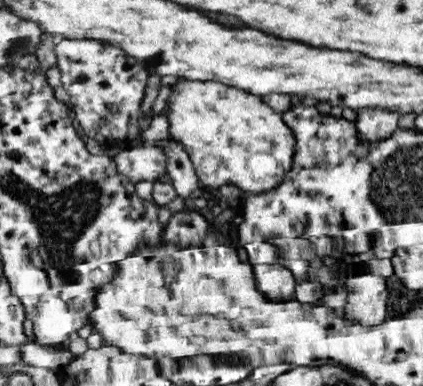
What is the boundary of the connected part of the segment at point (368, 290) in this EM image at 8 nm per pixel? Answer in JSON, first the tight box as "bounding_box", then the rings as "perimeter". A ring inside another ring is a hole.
{"bounding_box":[346,270,387,323],"perimeter":[[[368,270],[365,275],[349,277],[346,288],[346,315],[361,319],[362,323],[379,323],[387,315],[387,281],[375,271]]]}

